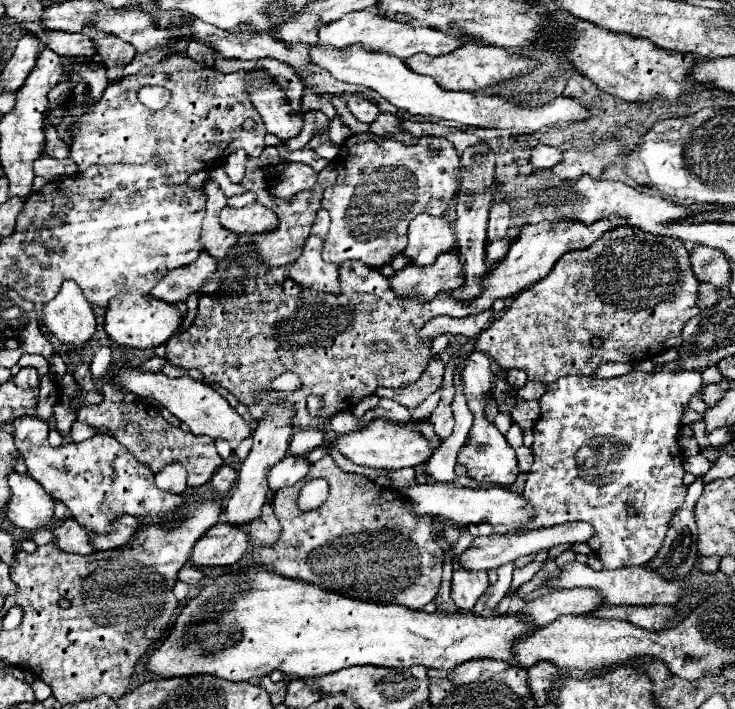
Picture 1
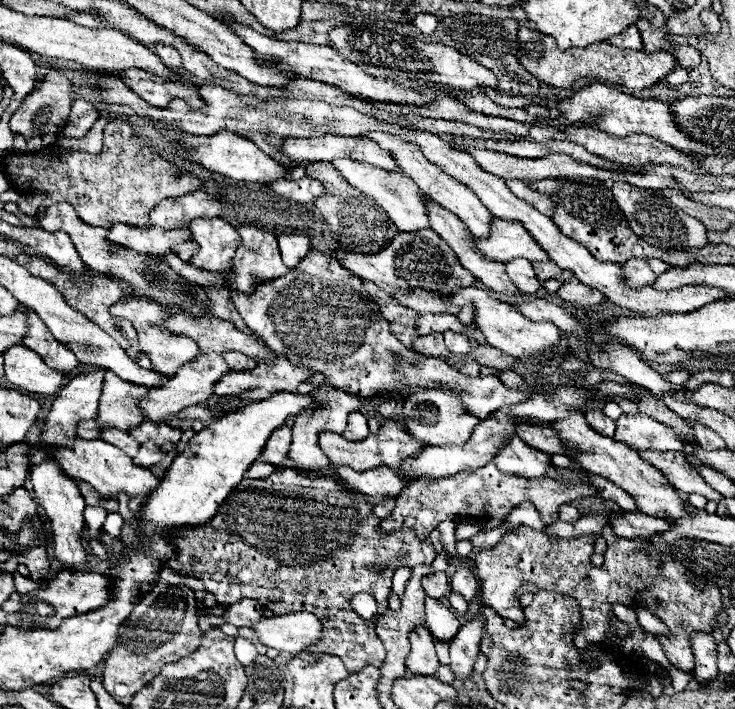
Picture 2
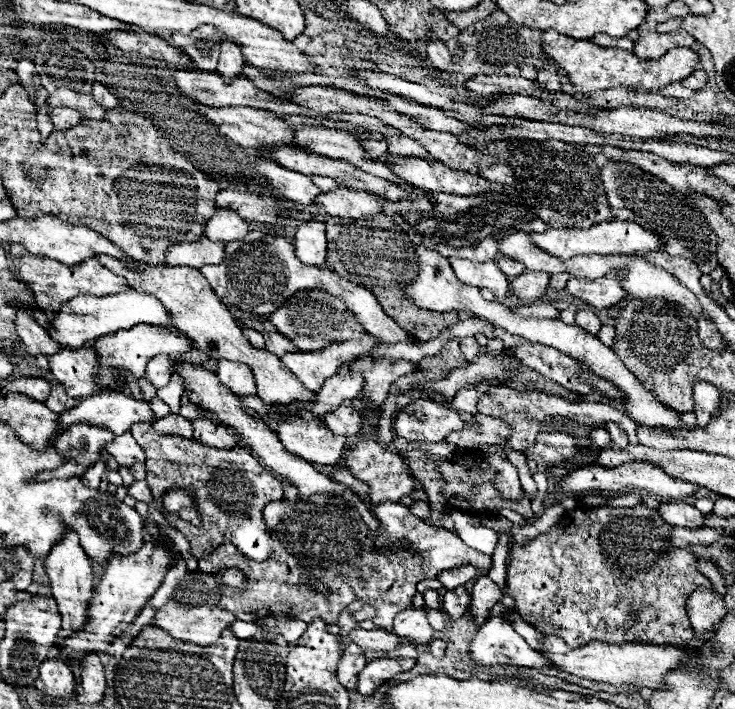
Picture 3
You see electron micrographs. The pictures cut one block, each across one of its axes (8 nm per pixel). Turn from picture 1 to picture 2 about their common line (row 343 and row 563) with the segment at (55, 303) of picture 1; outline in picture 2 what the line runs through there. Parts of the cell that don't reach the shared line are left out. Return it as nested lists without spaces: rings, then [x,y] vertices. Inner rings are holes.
[[[54,462],[48,464],[38,464],[32,466],[32,474],[30,474],[30,482],[34,488],[34,494],[38,498],[38,504],[44,508],[50,526],[52,526],[52,546],[54,546],[54,556],[60,564],[68,566],[68,568],[76,568],[76,566],[84,566],[86,564],[86,550],[82,546],[82,530],[84,530],[84,498],[80,496],[78,486],[74,484],[72,478],[66,478],[66,474],[62,472],[60,466],[56,466]]]

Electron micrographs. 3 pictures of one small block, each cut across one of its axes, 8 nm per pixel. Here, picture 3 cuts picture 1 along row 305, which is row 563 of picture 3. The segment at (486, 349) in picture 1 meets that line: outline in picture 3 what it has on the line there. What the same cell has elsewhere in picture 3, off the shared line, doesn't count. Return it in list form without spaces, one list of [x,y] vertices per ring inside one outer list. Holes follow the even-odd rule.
[[[638,504],[634,508],[612,508],[612,506],[600,506],[598,510],[588,508],[588,510],[568,510],[566,516],[560,520],[558,526],[552,526],[546,534],[538,534],[538,538],[532,538],[530,542],[526,542],[526,546],[512,546],[510,548],[510,566],[508,566],[508,574],[506,574],[506,592],[516,600],[516,610],[518,614],[530,622],[538,632],[548,634],[548,636],[558,636],[562,638],[568,646],[572,648],[580,648],[586,646],[592,640],[598,642],[610,642],[610,644],[626,644],[626,642],[652,642],[652,644],[678,644],[678,646],[686,646],[690,644],[690,640],[694,640],[694,632],[690,628],[688,616],[686,616],[686,600],[688,596],[704,586],[710,586],[710,580],[706,576],[702,576],[696,568],[696,560],[698,556],[686,548],[676,548],[670,546],[670,542],[666,542],[666,538],[670,538],[670,530],[674,530],[672,526],[666,526],[666,522],[662,522],[662,516],[658,514],[658,510],[648,508],[644,504]],[[632,614],[638,614],[638,620],[632,620]]]

